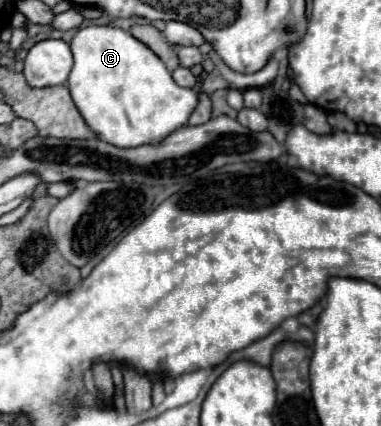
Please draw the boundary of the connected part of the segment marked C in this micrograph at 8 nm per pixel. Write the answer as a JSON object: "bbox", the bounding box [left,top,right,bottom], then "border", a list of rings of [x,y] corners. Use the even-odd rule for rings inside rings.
{"bbox":[67,25,199,147],"border":[[[113,25],[81,27],[71,41],[71,51],[75,57],[75,65],[69,73],[67,87],[87,125],[107,143],[115,143],[117,147],[139,147],[143,143],[159,143],[159,139],[183,127],[193,109],[197,107],[199,99],[195,91],[179,87],[167,71],[165,63],[145,43],[135,39],[125,29]]]}

